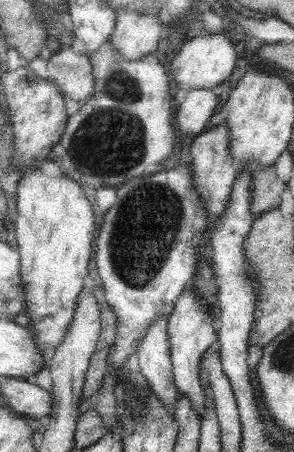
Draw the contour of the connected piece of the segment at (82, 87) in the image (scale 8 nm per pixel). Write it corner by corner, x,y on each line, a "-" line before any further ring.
61,46
47,59
46,70
63,97
82,103
92,97
94,76
87,54
78,55
71,47

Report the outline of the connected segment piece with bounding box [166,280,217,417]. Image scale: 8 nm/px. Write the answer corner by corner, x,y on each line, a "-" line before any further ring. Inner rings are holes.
191,280
185,284
185,289
177,297
171,313
166,318
172,379
174,380
175,388
180,394
186,396
186,399
191,404
191,409
195,411
197,417
200,417
201,413
203,413
206,403
204,397
206,394
198,377
198,366
200,366
202,354
205,353
207,348
216,343
217,338
216,330
214,329
214,317
211,316
212,313
207,311
203,301
195,295
195,287
193,287
193,280

